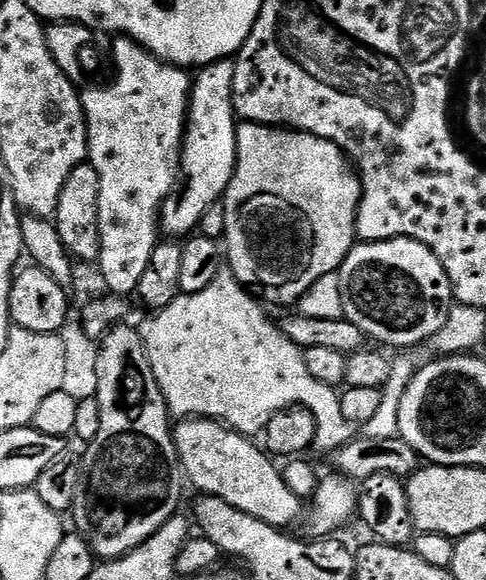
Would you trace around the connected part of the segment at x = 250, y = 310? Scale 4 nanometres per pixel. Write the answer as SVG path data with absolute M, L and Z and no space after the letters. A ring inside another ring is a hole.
M223 271L215 279L215 283L211 283L211 287L207 287L207 291L199 291L198 293L182 293L180 297L176 297L172 303L165 309L156 310L152 314L153 317L145 326L140 326L139 332L147 355L151 359L151 371L155 371L155 379L159 383L159 387L163 391L165 401L169 405L170 414L176 415L181 419L191 417L212 417L214 421L223 421L231 429L236 429L239 433L246 435L264 434L267 423L271 423L271 419L279 411L283 411L292 405L305 405L315 415L317 423L317 443L316 452L332 455L337 450L343 448L355 436L355 426L347 419L347 415L343 415L341 410L341 398L338 390L332 385L324 385L319 383L319 379L311 376L311 371L307 371L307 363L305 355L300 345L295 344L289 336L286 335L284 328L280 324L277 325L271 318L265 314L266 306L254 294L250 293L245 286L240 285L229 271Z

